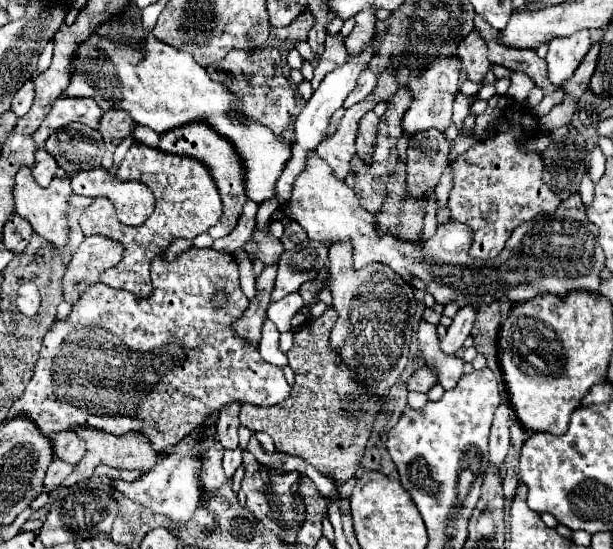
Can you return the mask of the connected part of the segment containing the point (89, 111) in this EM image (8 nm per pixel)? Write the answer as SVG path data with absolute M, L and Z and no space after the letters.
M59 98L53 102L51 112L35 132L35 142L39 148L45 148L45 140L59 128L65 128L71 122L81 122L89 128L97 128L101 118L101 108L93 98Z

